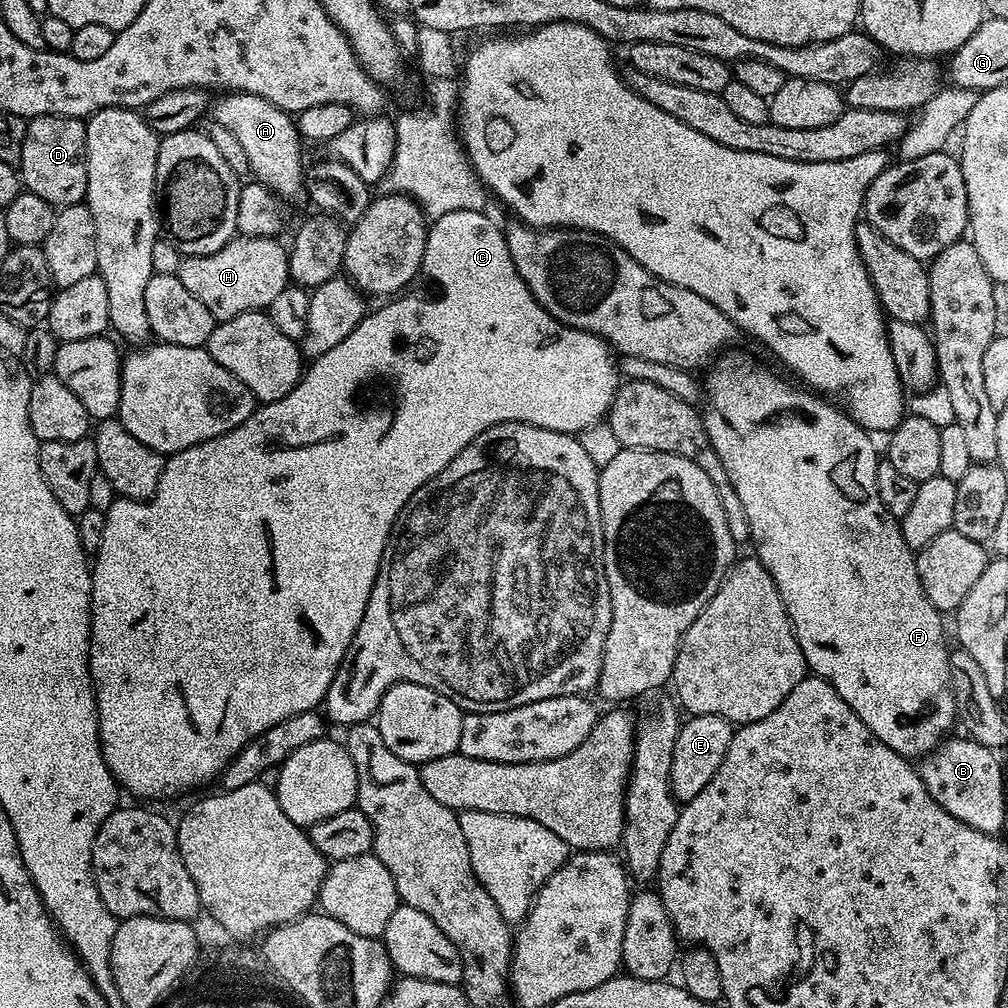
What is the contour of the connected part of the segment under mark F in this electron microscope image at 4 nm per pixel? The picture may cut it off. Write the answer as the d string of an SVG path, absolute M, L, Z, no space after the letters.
M725 351L707 369L709 372L704 380L704 396L708 399L708 405L702 408L702 415L710 446L714 446L714 454L718 454L722 470L726 470L730 486L734 486L734 491L742 502L742 510L746 510L750 544L751 547L756 547L755 559L760 560L762 566L766 566L770 578L774 578L774 586L778 586L782 606L786 606L786 614L798 638L798 646L802 646L804 661L809 669L815 675L821 676L827 684L834 686L838 698L842 698L842 702L846 702L846 706L850 706L850 710L854 710L854 714L858 714L858 718L866 722L874 738L886 742L886 746L890 746L890 750L898 754L909 758L923 758L938 747L940 741L953 731L957 723L956 703L950 686L950 645L944 641L945 617L936 609L934 602L926 598L926 590L922 590L922 582L918 582L913 549L906 546L906 538L902 538L897 517L891 516L882 506L882 498L878 498L878 455L876 456L876 448L872 445L873 437L855 424L847 412L829 402L823 395L803 387L791 388L782 377L775 376L770 369L763 368L760 364L755 364L746 353L736 351Z

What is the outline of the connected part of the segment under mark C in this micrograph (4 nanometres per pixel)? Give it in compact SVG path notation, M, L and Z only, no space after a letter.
M454 210L450 214L437 216L431 221L426 238L422 272L425 277L428 275L440 287L440 296L400 294L381 303L384 304L381 308L373 307L368 315L362 318L362 322L358 322L358 326L354 326L354 330L350 330L350 334L346 334L346 338L342 338L342 342L338 342L338 346L326 350L326 354L315 357L309 363L312 365L309 368L307 365L303 369L299 382L294 386L294 390L290 390L290 394L286 394L286 398L278 398L269 404L260 404L256 411L250 414L250 418L246 418L246 422L242 422L242 426L234 426L234 430L230 430L218 438L210 438L206 442L198 442L198 446L190 446L181 452L171 453L164 461L158 490L150 499L125 500L118 498L104 513L106 527L102 534L102 546L98 546L90 564L92 570L92 649L88 655L88 665L96 690L96 709L100 723L102 754L106 758L106 766L110 770L110 774L125 793L133 792L134 795L144 799L141 801L152 802L148 800L164 800L167 796L180 796L183 792L198 787L199 784L208 784L211 780L213 783L232 761L232 757L237 756L251 740L258 738L258 734L270 730L270 726L278 726L278 722L284 721L285 718L303 712L317 711L323 705L324 695L330 690L330 682L334 682L334 674L344 660L344 655L348 653L350 642L362 622L362 614L366 614L366 602L370 602L370 594L374 590L374 582L378 578L378 570L382 562L382 554L386 550L388 535L402 506L406 506L406 502L410 502L414 490L426 486L426 482L430 482L439 472L446 470L446 466L450 466L450 462L454 462L454 458L458 458L458 454L462 450L466 450L466 446L470 446L470 442L474 442L474 438L478 438L478 434L482 434L482 430L502 422L522 422L555 432L579 434L587 428L601 423L607 417L610 406L616 397L616 390L622 383L622 376L616 373L617 357L614 355L613 349L607 340L603 340L593 332L578 330L574 326L564 324L558 318L554 318L536 301L534 294L530 294L526 282L522 282L522 274L518 274L518 270L514 266L514 258L510 258L510 250L504 237L505 229L499 228L488 215L487 211Z

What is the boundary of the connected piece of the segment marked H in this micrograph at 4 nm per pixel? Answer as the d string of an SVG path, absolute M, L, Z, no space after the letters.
M237 235L222 250L214 250L214 254L183 257L175 276L218 322L243 312L266 310L290 283L288 248L280 242L270 236Z

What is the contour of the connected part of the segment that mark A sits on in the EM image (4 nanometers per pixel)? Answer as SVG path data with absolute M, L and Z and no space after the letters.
M234 92L224 94L220 101L210 108L210 119L218 122L218 126L226 126L238 138L242 150L246 150L248 167L251 175L259 183L265 184L270 191L275 192L281 201L288 202L306 188L306 173L304 164L300 161L300 144L302 137L296 129L295 119L289 113L283 112L278 106L258 98L254 94Z

